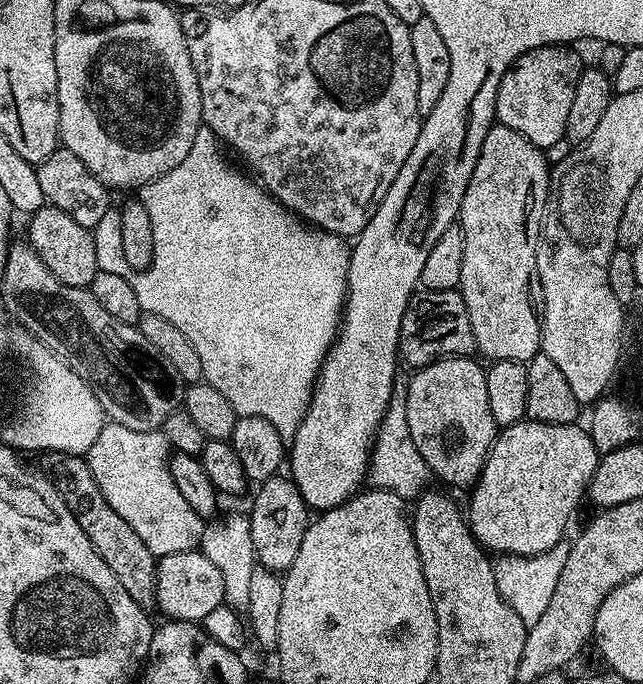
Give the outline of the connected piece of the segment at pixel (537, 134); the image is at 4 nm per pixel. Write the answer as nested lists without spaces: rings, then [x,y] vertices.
[[[547,44],[531,48],[512,63],[498,82],[496,116],[503,127],[518,130],[535,148],[545,150],[564,138],[566,118],[574,103],[574,90],[582,71],[580,56],[575,47],[566,44]]]

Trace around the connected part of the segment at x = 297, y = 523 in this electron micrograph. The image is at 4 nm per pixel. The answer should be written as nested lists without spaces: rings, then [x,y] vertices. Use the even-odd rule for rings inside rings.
[[[277,474],[263,481],[252,500],[252,512],[248,516],[250,538],[253,539],[253,550],[256,552],[255,563],[261,569],[283,574],[298,558],[298,546],[302,546],[302,538],[310,523],[310,509],[304,503],[302,494],[291,479]]]

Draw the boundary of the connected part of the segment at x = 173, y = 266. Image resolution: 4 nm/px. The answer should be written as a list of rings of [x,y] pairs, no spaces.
[[[200,127],[194,134],[194,142],[186,153],[186,158],[182,158],[182,162],[178,162],[174,170],[162,174],[139,189],[139,199],[144,201],[146,214],[150,214],[150,226],[154,230],[154,258],[148,268],[137,271],[131,277],[134,294],[138,294],[141,313],[149,312],[158,314],[158,318],[166,318],[166,322],[178,326],[178,330],[182,330],[182,334],[190,338],[190,346],[194,346],[194,350],[198,350],[198,358],[202,358],[204,380],[214,386],[218,394],[225,396],[226,402],[234,404],[240,416],[266,418],[266,422],[270,422],[274,430],[278,430],[278,434],[288,442],[306,414],[312,389],[316,387],[316,377],[324,364],[324,355],[338,335],[338,325],[342,320],[348,290],[350,248],[341,237],[333,236],[331,232],[309,230],[299,223],[292,224],[293,217],[259,183],[251,184],[242,173],[235,172],[230,165],[224,164],[220,148],[222,149],[222,144],[216,139],[216,135],[208,128]]]

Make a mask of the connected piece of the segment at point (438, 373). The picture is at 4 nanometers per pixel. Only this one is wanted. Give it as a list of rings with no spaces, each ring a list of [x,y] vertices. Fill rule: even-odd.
[[[466,356],[435,360],[419,369],[406,387],[406,423],[410,426],[410,438],[414,438],[414,446],[418,446],[418,454],[422,454],[435,475],[437,472],[446,483],[457,484],[465,489],[479,480],[480,471],[488,461],[488,451],[498,435],[494,414],[490,414],[490,394],[486,394],[486,372],[474,361]]]

